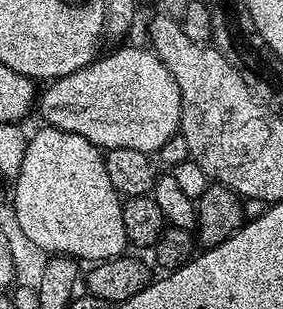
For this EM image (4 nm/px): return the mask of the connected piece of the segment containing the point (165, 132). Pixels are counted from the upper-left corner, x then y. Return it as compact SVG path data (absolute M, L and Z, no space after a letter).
M121 47L118 51L103 59L101 57L94 58L92 63L88 63L86 67L79 69L75 73L64 75L61 79L52 80L48 87L47 91L42 90L39 95L39 111L41 107L41 115L45 118L44 122L51 127L59 127L67 132L79 133L81 137L87 137L87 141L91 141L99 149L126 147L127 149L139 149L140 151L157 153L168 138L178 134L181 125L181 90L179 85L175 85L175 77L171 77L165 60L159 58L156 51L152 49L144 51L141 47Z

